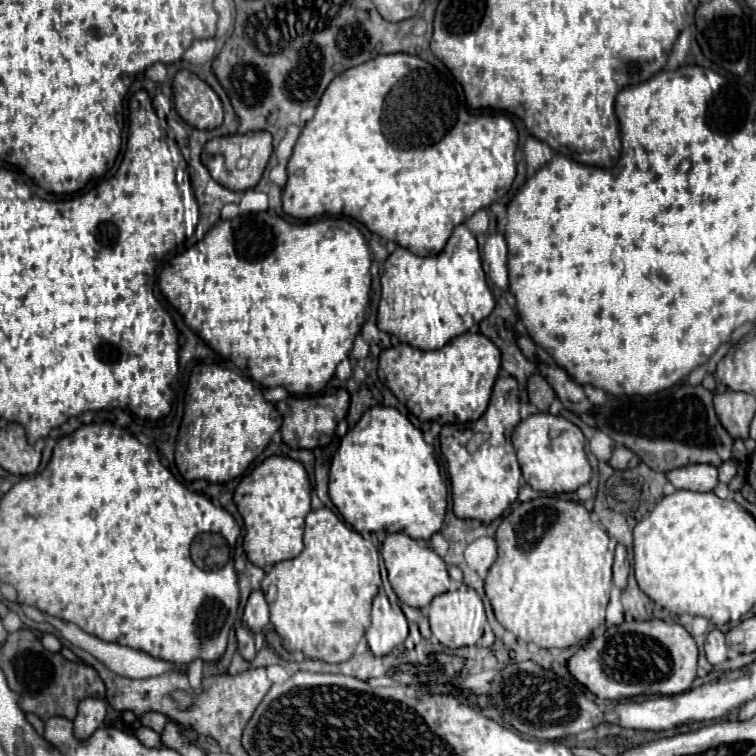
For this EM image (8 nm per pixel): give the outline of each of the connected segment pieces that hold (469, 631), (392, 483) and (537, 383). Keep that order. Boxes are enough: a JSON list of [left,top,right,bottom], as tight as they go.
[[430,585,486,648],[330,406,448,540],[528,372,554,412]]

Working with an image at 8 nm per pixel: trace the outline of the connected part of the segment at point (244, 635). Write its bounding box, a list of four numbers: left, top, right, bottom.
[236,628,256,662]

